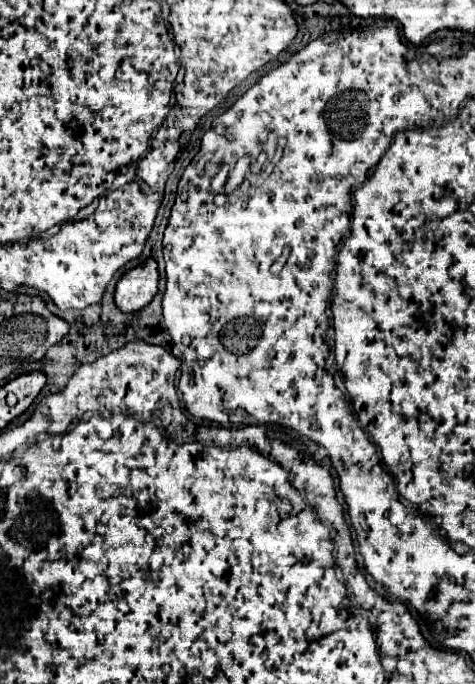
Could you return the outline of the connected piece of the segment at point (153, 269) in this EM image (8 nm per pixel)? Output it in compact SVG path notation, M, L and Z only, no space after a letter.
M147 258L143 264L127 270L115 288L115 304L123 312L137 312L157 294L157 262Z

